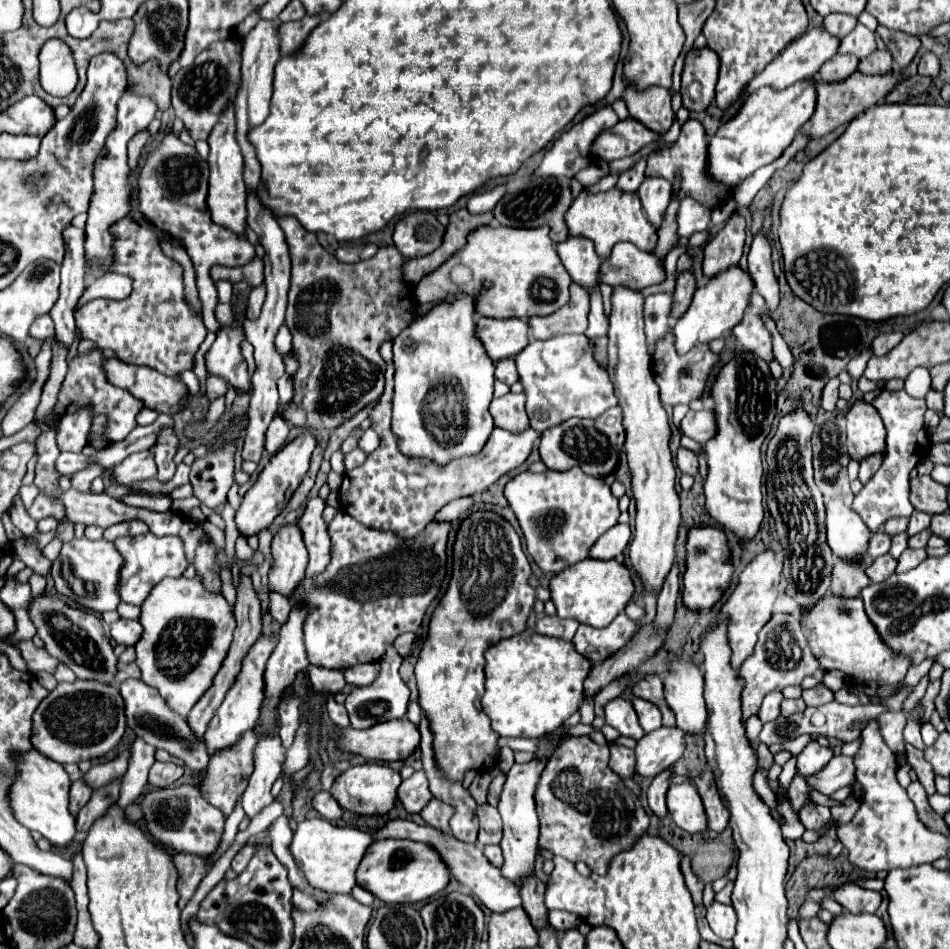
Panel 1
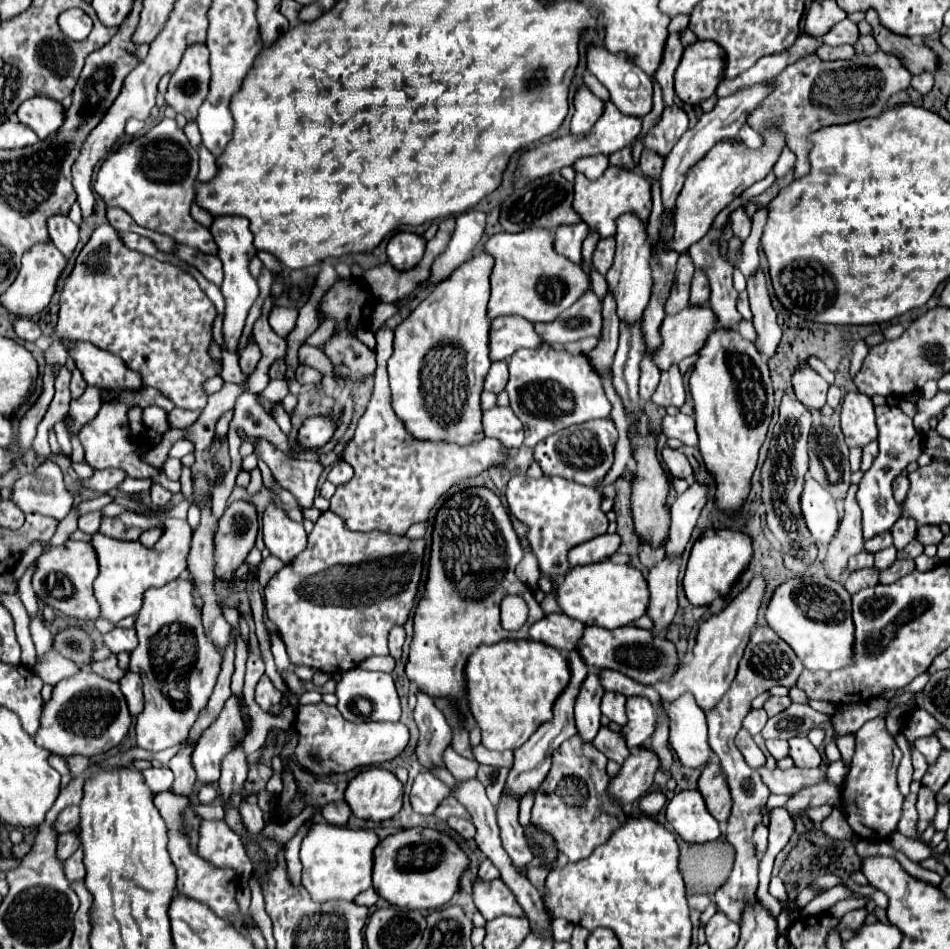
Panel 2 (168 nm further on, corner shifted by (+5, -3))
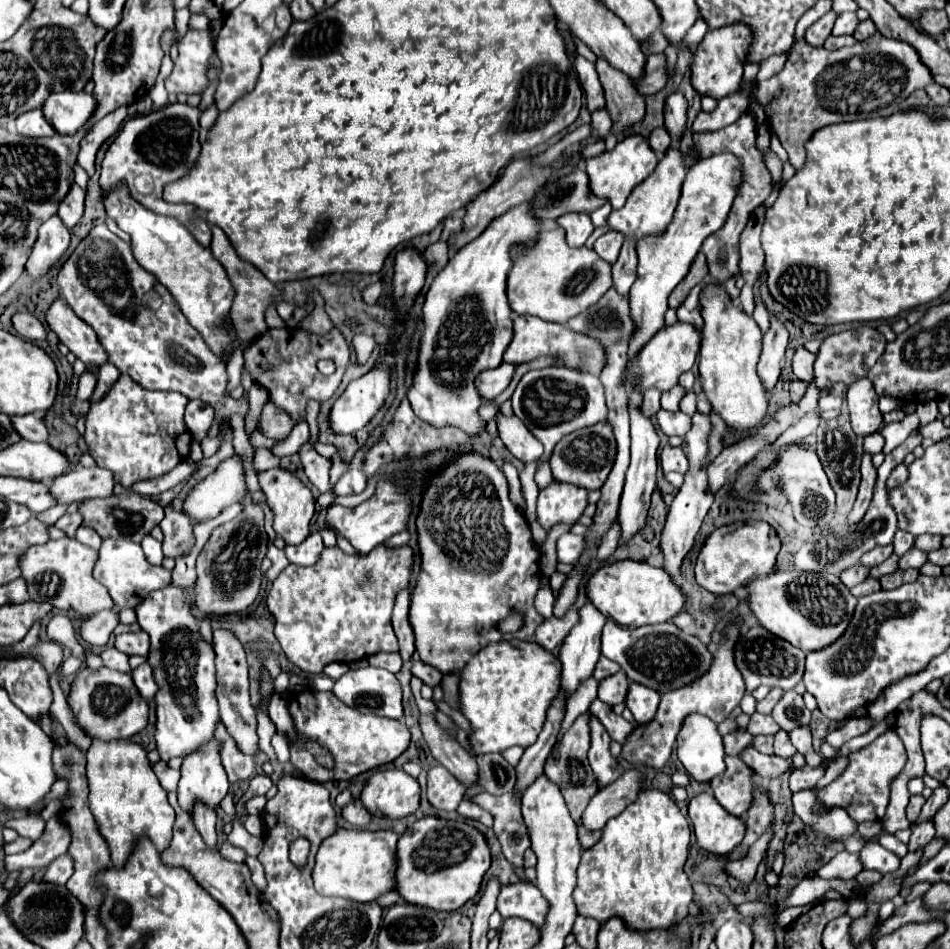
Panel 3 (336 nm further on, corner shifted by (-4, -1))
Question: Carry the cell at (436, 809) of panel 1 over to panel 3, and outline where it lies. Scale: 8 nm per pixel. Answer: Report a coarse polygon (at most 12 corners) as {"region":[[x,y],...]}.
{"region":[[515,791],[479,793],[471,801],[491,811],[505,859],[523,868],[531,841]]}

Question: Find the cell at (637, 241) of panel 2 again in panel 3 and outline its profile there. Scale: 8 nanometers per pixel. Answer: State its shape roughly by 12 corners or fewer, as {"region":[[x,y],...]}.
{"region":[[671,145],[607,225],[633,239],[663,233],[687,169]]}

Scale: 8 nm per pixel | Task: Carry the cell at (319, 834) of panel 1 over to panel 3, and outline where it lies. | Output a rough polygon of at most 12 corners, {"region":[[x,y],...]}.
{"region":[[339,829],[313,871],[329,897],[395,889],[395,831]]}

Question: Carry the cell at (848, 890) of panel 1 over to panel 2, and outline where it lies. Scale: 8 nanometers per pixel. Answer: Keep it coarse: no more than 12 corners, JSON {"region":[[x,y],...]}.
{"region":[[866,907],[848,911],[840,919],[844,929],[856,929],[868,917]]}

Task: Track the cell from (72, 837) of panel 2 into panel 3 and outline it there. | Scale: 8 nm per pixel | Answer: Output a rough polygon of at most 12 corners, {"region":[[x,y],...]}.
{"region":[[57,857],[41,881],[65,885],[73,873],[73,859]]}

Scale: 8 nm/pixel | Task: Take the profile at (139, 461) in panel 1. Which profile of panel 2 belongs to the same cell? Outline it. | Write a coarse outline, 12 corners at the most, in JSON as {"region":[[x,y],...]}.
{"region":[[120,469],[94,471],[84,487],[96,493],[118,489],[128,475]]}

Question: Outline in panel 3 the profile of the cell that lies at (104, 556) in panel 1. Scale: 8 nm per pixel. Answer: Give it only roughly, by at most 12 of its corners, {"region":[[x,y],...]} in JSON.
{"region":[[77,539],[31,545],[21,577],[33,601],[93,615],[113,609]]}

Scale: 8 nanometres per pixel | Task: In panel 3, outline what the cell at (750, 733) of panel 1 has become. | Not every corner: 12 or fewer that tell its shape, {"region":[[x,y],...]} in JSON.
{"region":[[729,733],[723,737],[727,755],[739,755],[751,745],[749,733]]}

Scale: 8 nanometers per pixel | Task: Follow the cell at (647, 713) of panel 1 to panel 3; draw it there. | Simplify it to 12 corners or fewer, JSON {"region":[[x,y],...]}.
{"region":[[631,683],[625,705],[637,723],[655,717],[659,693]]}

